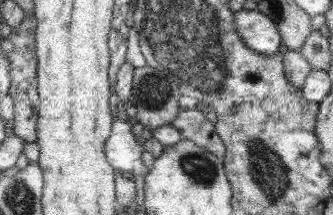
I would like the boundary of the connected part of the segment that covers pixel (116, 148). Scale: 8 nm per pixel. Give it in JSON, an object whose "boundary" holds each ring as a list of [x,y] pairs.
{"boundary":[[[117,117],[113,118],[112,132],[107,137],[104,147],[106,148],[108,163],[111,164],[112,167],[115,167],[118,173],[127,171],[128,173],[132,173],[132,175],[146,175],[148,168],[144,166],[144,162],[142,162],[140,158],[142,157],[140,154],[142,147],[136,142],[136,138],[131,133],[131,126],[128,122],[122,121]]]}

